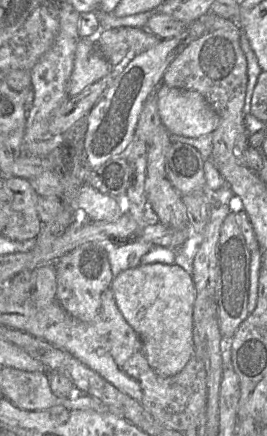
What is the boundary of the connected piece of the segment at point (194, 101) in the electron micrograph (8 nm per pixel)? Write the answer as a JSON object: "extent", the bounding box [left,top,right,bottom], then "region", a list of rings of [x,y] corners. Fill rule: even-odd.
{"extent":[156,83,219,137],"region":[[[161,83],[156,94],[161,120],[171,134],[200,137],[218,127],[219,115],[199,92]]]}

